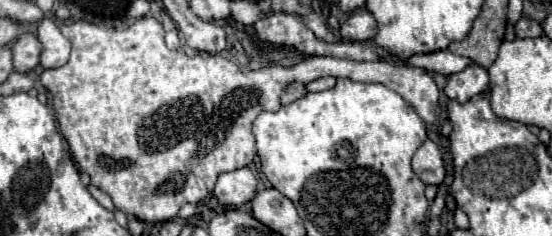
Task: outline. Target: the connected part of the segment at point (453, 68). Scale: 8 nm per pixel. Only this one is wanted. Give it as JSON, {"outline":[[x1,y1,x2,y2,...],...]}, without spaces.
{"outline":[[439,50,439,52,431,52,431,54,413,54,411,58,407,58,407,64,421,66,428,71,448,77,461,72,467,64,471,64,471,60,463,58,463,56,455,56,447,50]]}

